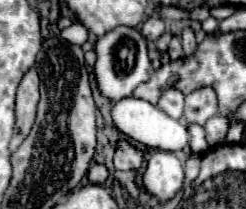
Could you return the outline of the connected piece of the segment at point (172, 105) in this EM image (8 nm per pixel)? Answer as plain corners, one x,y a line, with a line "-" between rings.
164,89
158,107
168,113
172,119
180,119
182,117
182,109
184,109
184,93
180,93
178,89

